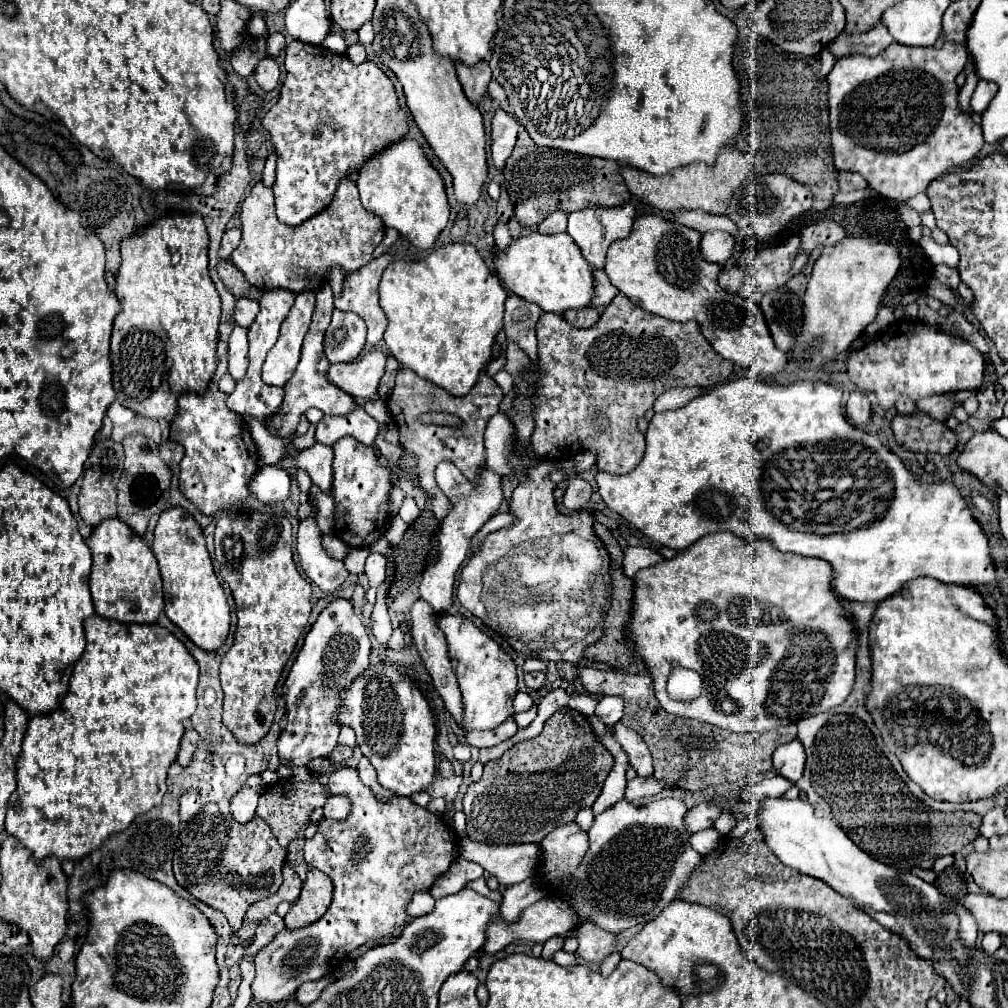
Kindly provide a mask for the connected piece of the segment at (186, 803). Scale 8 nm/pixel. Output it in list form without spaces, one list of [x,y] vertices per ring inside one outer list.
[[[187,790],[183,796],[181,796],[181,820],[187,822],[189,818],[193,818],[197,812],[201,810],[201,802],[199,802],[199,794],[195,790]]]

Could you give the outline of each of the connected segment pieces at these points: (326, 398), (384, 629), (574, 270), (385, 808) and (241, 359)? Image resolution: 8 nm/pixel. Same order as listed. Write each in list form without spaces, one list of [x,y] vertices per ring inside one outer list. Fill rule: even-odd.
[[[328,283],[323,284],[319,291],[316,292],[315,314],[313,314],[313,322],[309,326],[307,338],[303,342],[303,350],[301,350],[301,360],[297,364],[297,370],[293,372],[293,376],[287,380],[287,384],[283,386],[285,390],[285,400],[281,402],[281,408],[277,414],[269,416],[269,420],[263,420],[263,426],[267,428],[267,432],[271,432],[273,436],[279,438],[289,438],[295,430],[297,430],[297,422],[299,416],[309,410],[309,408],[319,408],[324,414],[333,416],[343,416],[349,414],[353,408],[359,408],[359,404],[355,402],[355,398],[351,398],[349,394],[345,394],[343,390],[335,388],[329,384],[329,380],[325,378],[325,372],[329,368],[329,360],[323,354],[323,334],[325,328],[331,320],[331,312],[333,312],[333,293]]]
[[[381,584],[377,588],[377,602],[375,602],[375,608],[373,608],[373,634],[377,638],[379,644],[387,646],[389,644],[389,638],[391,638],[391,620],[389,620],[389,614],[387,614],[387,604],[385,604],[385,598],[387,598],[387,584]]]
[[[533,232],[529,236],[515,238],[505,252],[497,254],[497,274],[511,292],[537,304],[545,312],[563,314],[567,310],[587,308],[595,294],[593,268],[583,258],[573,238],[565,232],[555,236]]]
[[[337,768],[329,776],[327,788],[331,796],[347,796],[351,802],[351,812],[343,820],[323,818],[315,836],[311,840],[305,840],[303,856],[309,868],[317,868],[333,880],[333,902],[321,920],[299,930],[283,928],[279,934],[275,934],[273,942],[253,958],[257,974],[251,984],[251,1000],[255,1004],[277,1004],[293,1000],[297,988],[303,982],[321,980],[323,976],[331,974],[343,964],[341,960],[355,952],[359,946],[393,938],[395,932],[407,924],[407,906],[413,892],[427,890],[441,874],[449,870],[451,862],[459,856],[457,838],[453,832],[449,832],[449,826],[443,818],[411,802],[411,798],[391,798],[387,802],[379,800],[373,790],[361,782],[355,768]]]
[[[237,326],[229,338],[229,374],[239,380],[248,367],[248,330]]]

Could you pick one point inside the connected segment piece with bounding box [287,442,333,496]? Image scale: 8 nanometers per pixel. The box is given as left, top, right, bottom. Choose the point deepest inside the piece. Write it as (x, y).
(317, 460)

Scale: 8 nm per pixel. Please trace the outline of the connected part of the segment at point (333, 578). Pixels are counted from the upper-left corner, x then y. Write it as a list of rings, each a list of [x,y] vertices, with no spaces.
[[[311,502],[311,510],[311,516],[301,520],[297,532],[299,560],[307,578],[311,578],[323,592],[335,592],[347,580],[349,570],[345,568],[343,560],[337,560],[327,552],[315,520],[317,504]]]

